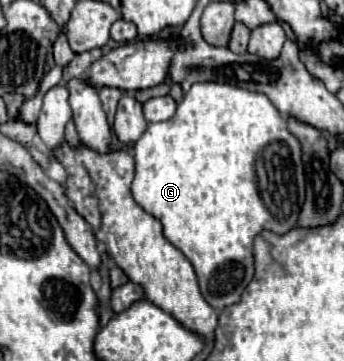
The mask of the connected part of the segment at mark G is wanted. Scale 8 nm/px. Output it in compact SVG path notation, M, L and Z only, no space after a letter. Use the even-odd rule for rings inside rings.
M198 82L184 94L174 118L146 128L132 154L136 162L134 200L160 220L166 240L192 262L204 300L216 310L236 304L254 276L254 238L264 230L274 234L292 230L304 202L302 144L288 130L282 114L264 94L218 82Z

